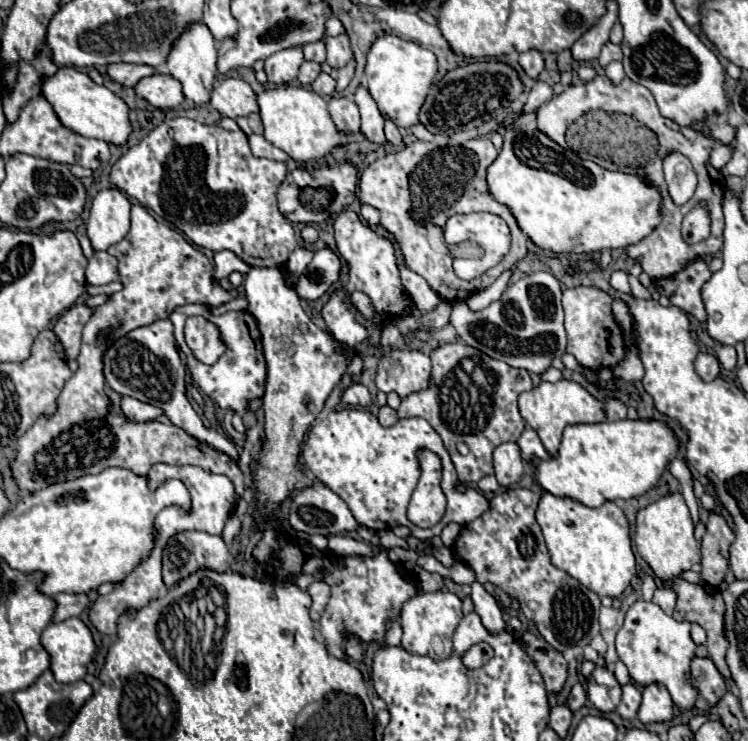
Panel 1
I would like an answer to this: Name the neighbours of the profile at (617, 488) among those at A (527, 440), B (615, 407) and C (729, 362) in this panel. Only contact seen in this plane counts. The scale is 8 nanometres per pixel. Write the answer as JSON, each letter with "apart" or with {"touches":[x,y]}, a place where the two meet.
{"A":{"touches":[540,458]},"B":{"touches":[616,420]},"C":"apart"}

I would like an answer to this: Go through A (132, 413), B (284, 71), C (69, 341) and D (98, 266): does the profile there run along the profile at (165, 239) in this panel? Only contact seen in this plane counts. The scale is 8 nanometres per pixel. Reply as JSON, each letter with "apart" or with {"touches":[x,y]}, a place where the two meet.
{"A":{"touches":[137,421]},"B":"apart","C":{"touches":[82,334]},"D":{"touches":[116,263]}}

